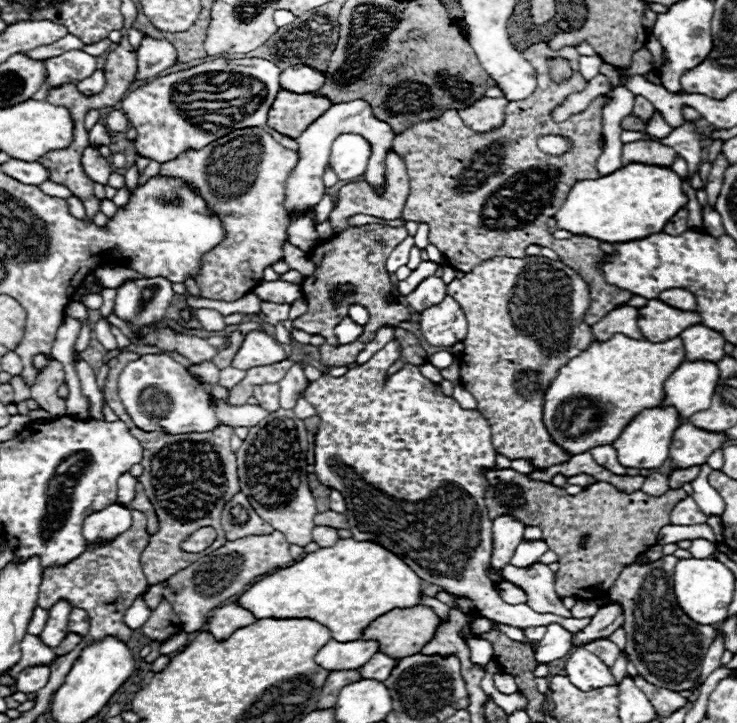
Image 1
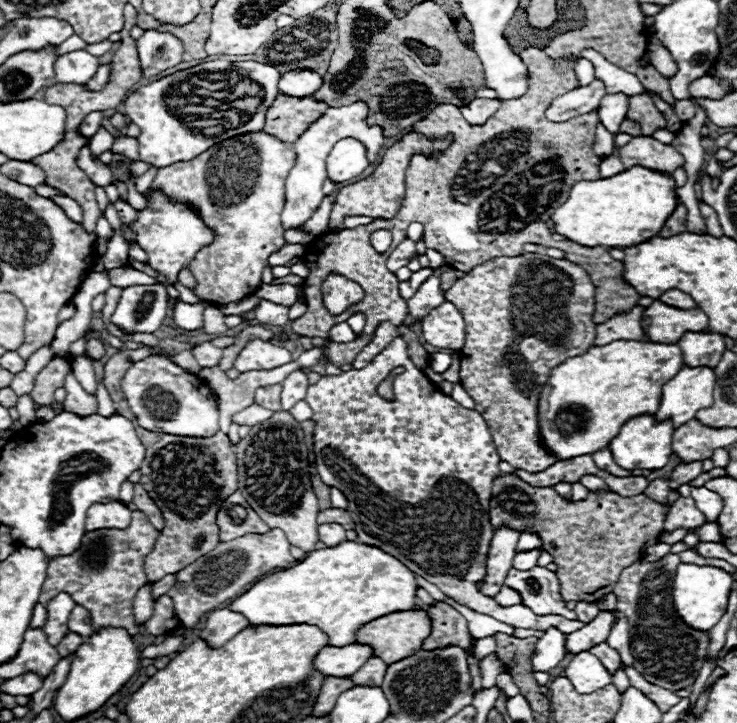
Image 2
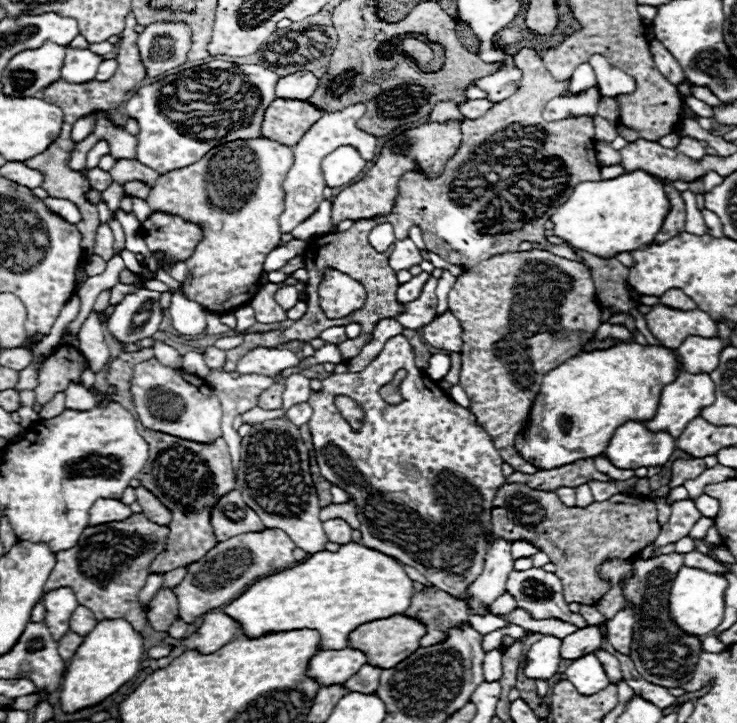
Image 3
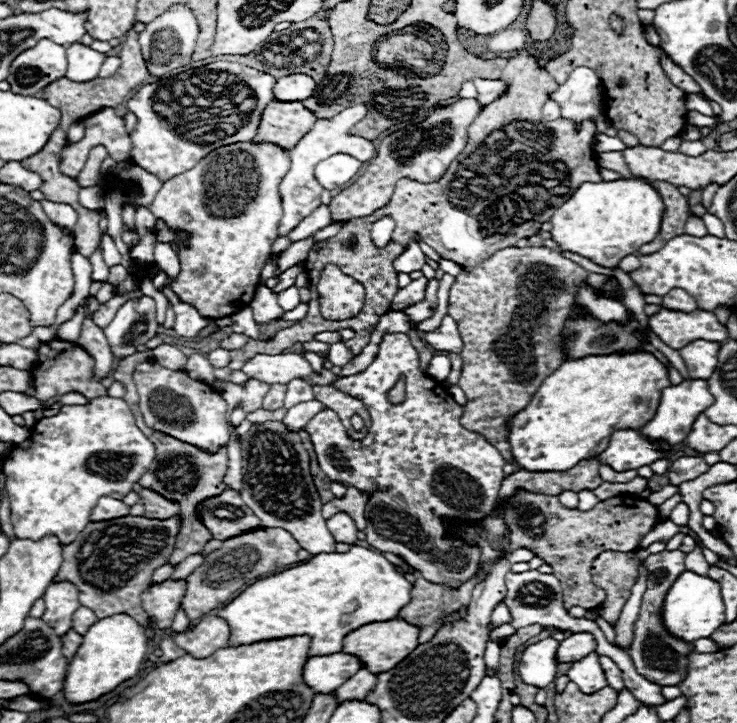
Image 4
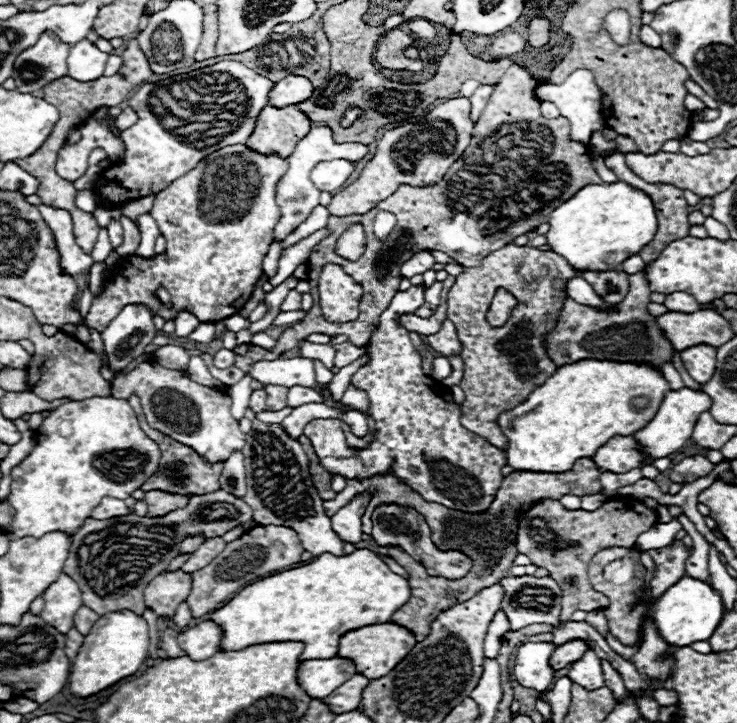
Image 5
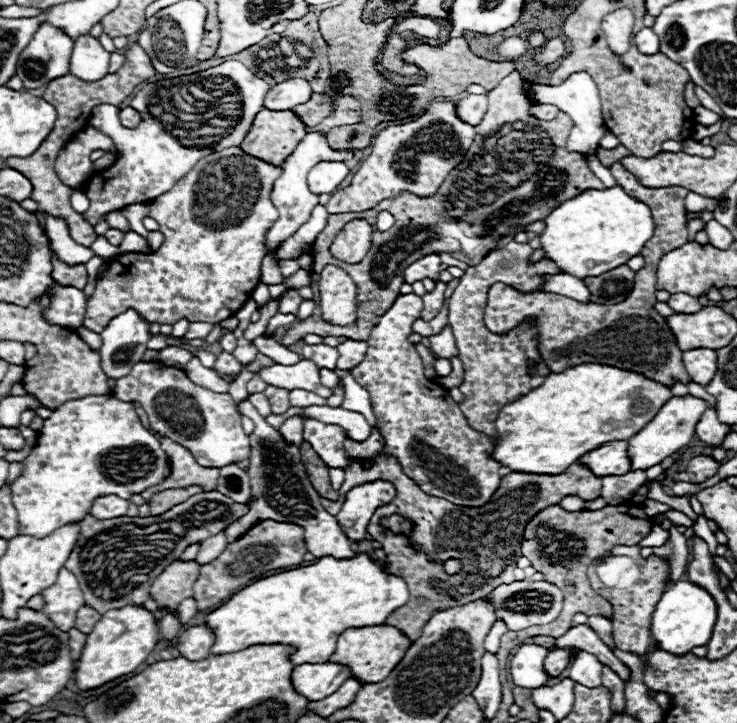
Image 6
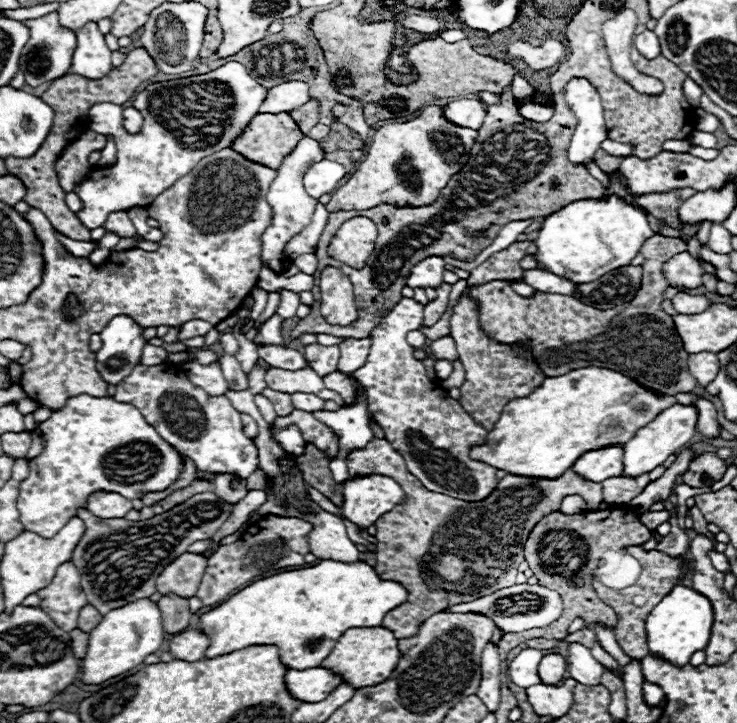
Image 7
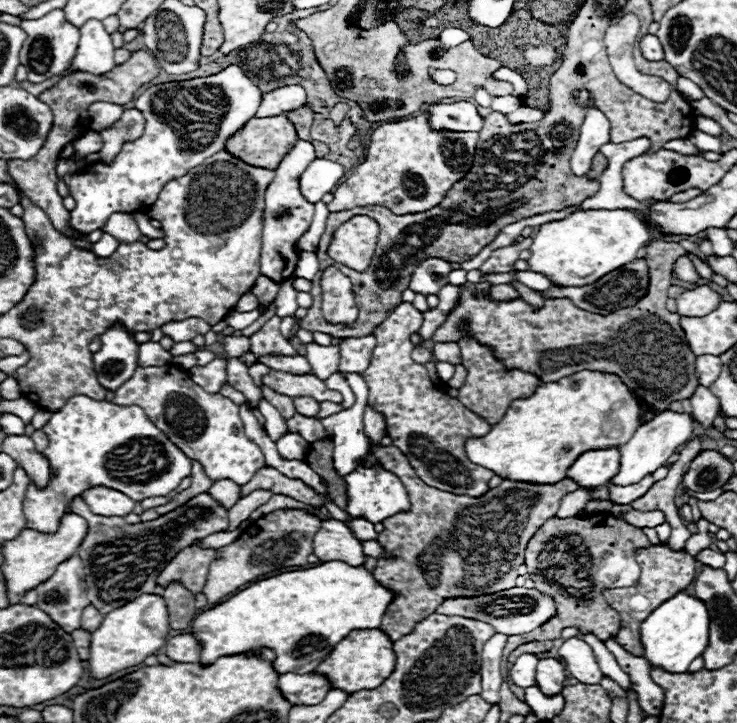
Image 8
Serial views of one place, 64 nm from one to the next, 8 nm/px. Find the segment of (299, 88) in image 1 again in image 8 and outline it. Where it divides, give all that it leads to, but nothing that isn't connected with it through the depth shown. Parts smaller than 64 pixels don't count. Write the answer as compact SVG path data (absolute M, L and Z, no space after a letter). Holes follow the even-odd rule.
M298 84L282 86L282 88L276 88L262 96L256 116L278 116L282 112L296 110L304 104L306 104L306 90L302 86L298 86Z

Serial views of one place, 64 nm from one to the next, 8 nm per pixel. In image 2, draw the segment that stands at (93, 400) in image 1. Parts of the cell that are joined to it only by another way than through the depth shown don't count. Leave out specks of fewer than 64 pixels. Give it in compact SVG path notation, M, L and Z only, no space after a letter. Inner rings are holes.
M76 356L72 358L72 370L76 374L76 380L82 384L82 388L96 396L96 376L94 376L94 368L92 362L86 356Z

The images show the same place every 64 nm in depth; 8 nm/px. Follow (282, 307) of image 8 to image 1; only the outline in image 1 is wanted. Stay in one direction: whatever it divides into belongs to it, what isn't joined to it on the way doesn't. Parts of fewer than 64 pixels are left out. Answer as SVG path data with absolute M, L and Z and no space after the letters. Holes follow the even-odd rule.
M262 280L254 288L254 294L268 302L288 302L288 304L292 304L294 300L304 296L300 284L292 284L292 282L284 282L284 280L274 280L274 282Z

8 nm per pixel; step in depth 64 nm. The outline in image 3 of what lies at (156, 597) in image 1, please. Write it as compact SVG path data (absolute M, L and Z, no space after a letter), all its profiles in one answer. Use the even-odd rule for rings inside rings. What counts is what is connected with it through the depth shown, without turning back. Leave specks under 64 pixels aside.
M184 566L184 568L176 568L176 572L168 572L168 574L164 574L164 584L162 584L162 588L174 588L174 586L184 578L186 568L188 568L188 566Z

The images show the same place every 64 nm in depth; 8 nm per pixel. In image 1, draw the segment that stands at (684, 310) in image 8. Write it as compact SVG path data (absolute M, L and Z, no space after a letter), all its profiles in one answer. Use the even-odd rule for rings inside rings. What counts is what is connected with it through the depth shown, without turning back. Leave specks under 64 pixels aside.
M672 288L672 290L666 290L658 296L664 304L672 306L672 308L678 308L678 310L694 310L696 308L696 300L694 300L694 294L688 292L688 290L682 290L682 288Z

